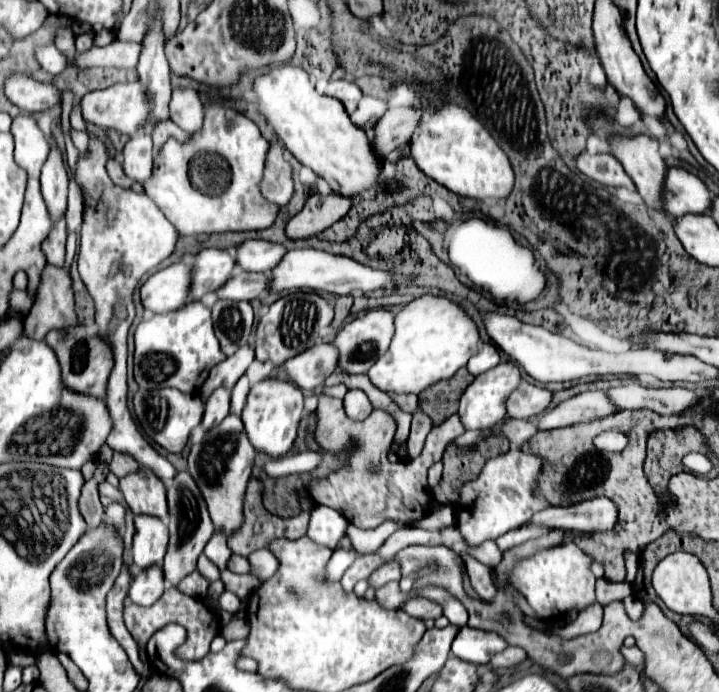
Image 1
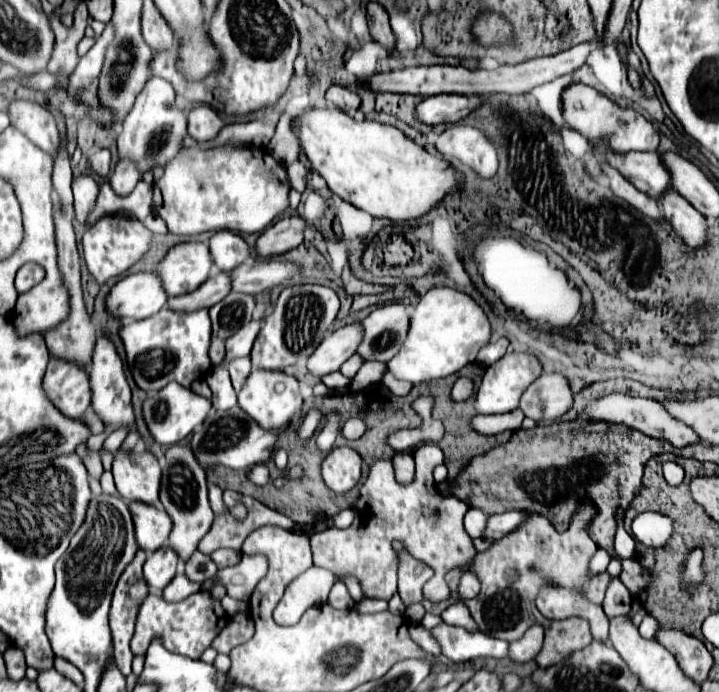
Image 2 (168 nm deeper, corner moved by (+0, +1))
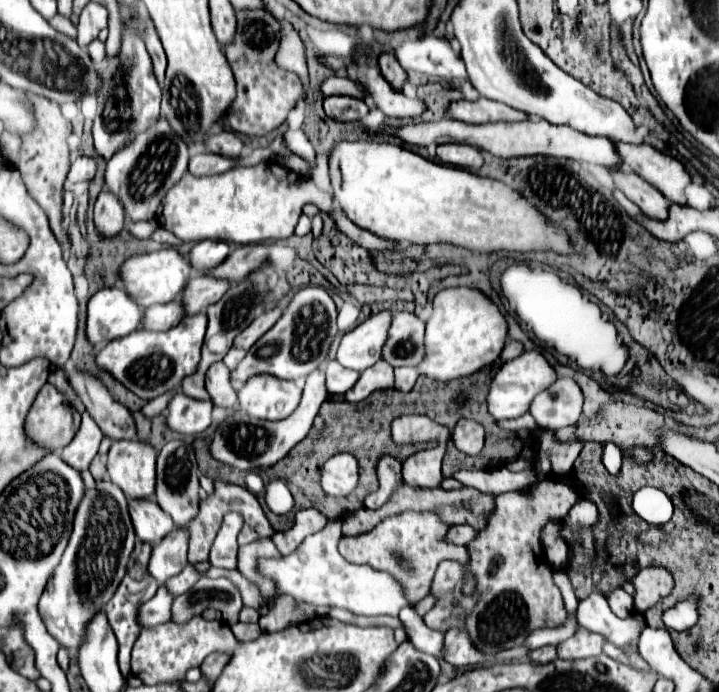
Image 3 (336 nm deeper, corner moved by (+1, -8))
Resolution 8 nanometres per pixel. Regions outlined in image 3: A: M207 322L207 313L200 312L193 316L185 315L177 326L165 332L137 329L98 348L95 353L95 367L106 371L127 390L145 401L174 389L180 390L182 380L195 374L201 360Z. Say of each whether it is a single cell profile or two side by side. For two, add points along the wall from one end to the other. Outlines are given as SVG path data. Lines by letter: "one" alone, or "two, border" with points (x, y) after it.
A: one

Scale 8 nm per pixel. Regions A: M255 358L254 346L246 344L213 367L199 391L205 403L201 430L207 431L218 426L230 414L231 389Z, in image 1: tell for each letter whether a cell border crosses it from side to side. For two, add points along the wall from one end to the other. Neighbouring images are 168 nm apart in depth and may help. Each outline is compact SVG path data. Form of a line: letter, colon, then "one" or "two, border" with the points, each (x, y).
A: two, border (230, 390), (220, 386), (205, 401)

